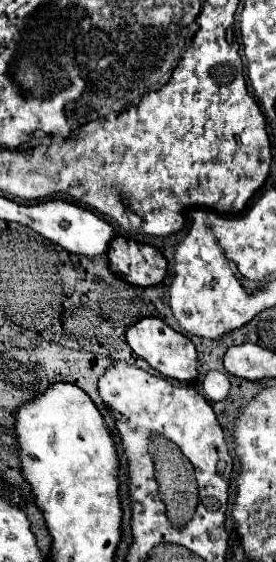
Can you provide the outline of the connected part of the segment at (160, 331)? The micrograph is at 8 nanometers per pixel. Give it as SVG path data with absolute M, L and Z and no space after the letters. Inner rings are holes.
M143 318L125 332L125 338L127 338L129 346L133 348L133 352L139 358L143 358L151 368L161 372L163 376L179 380L179 382L191 382L197 378L197 350L193 346L193 342L187 336L169 328L163 320Z

